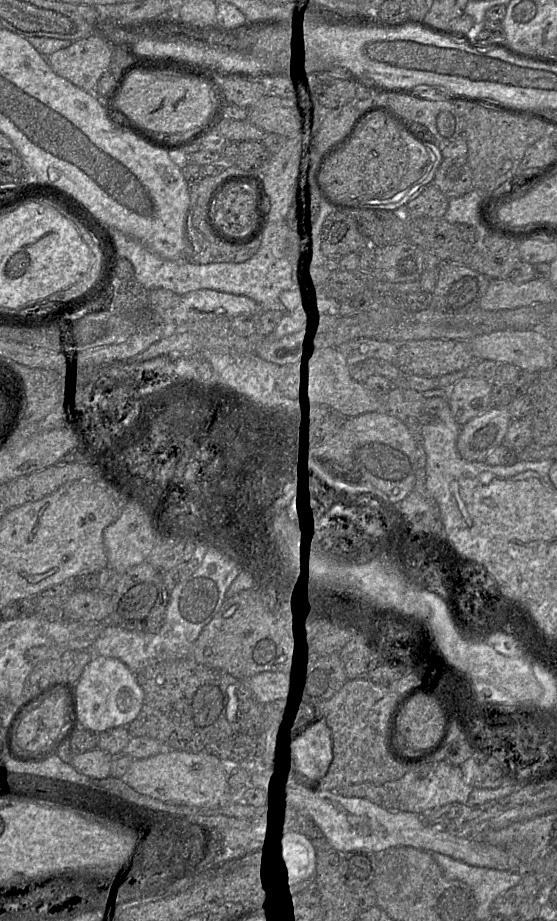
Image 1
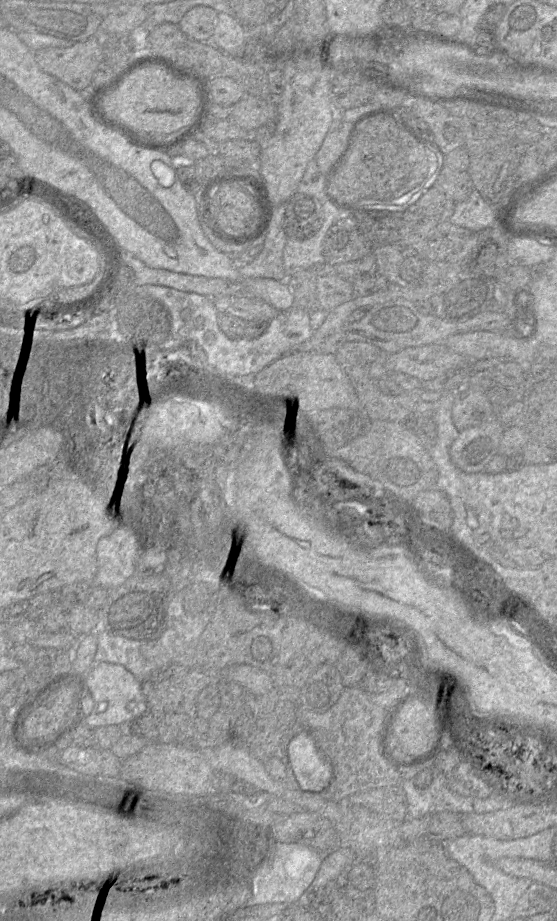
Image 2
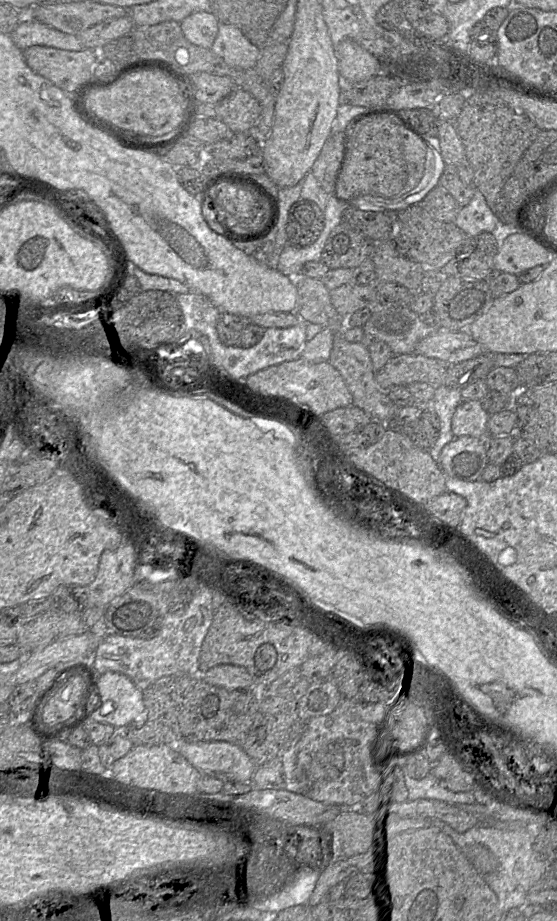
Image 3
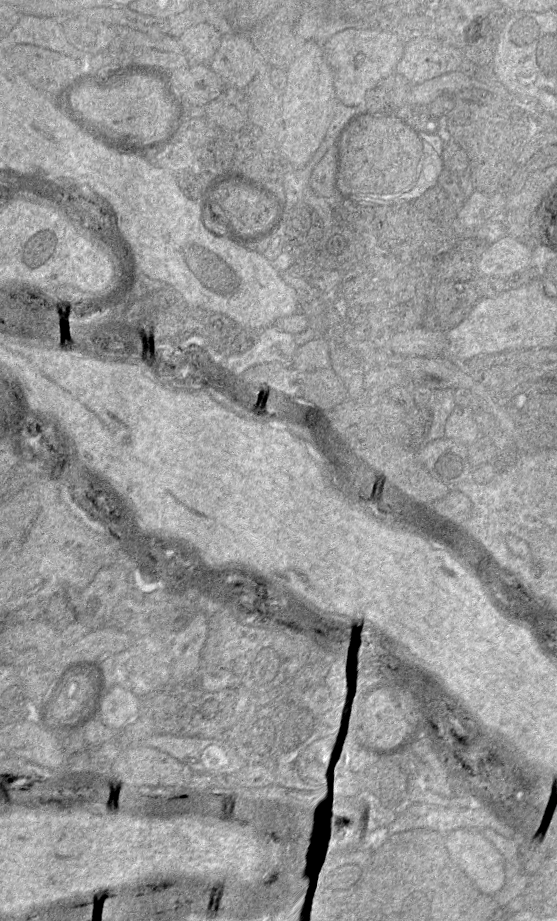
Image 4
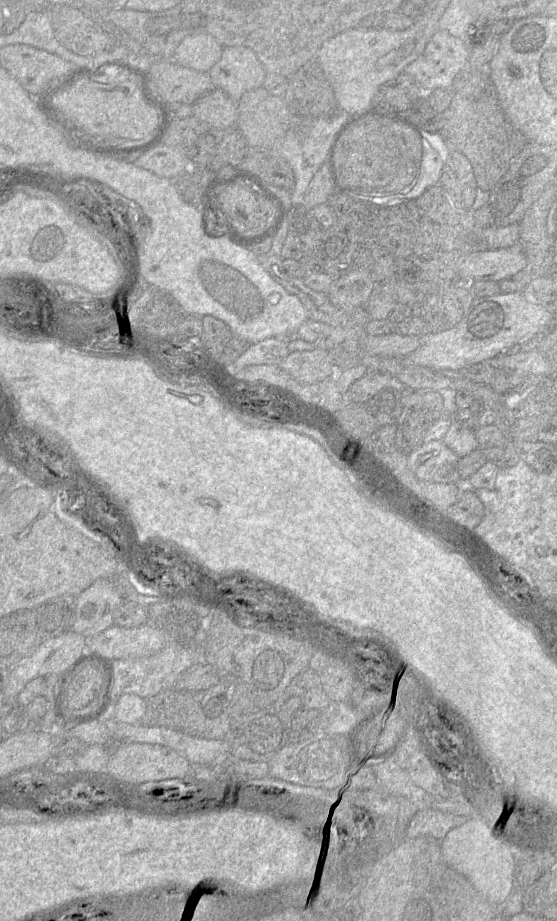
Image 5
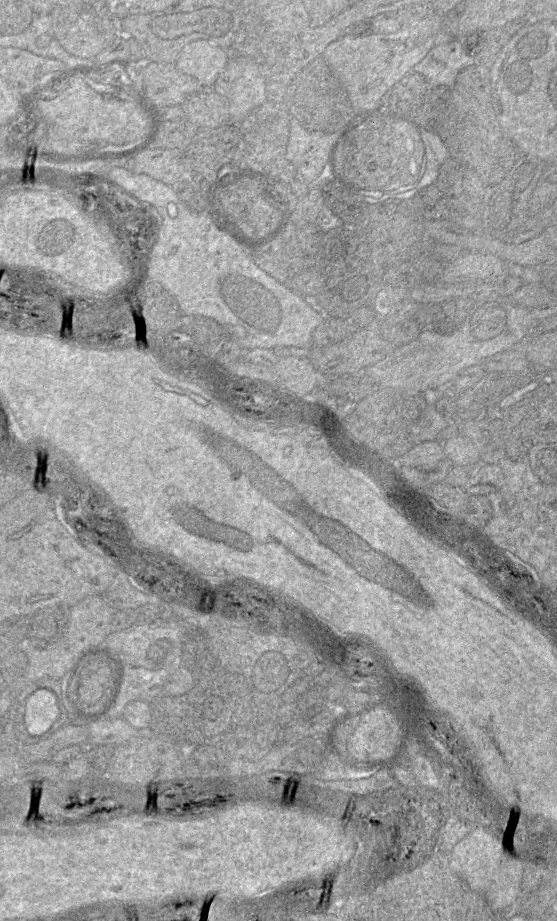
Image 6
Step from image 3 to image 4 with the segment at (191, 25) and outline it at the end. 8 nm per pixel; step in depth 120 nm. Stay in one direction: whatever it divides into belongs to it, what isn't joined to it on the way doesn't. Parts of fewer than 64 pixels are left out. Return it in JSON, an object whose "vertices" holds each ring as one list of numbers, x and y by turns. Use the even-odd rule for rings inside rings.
{"vertices":[[208,23,187,28,178,38,190,63,208,64,220,46,222,34]]}

